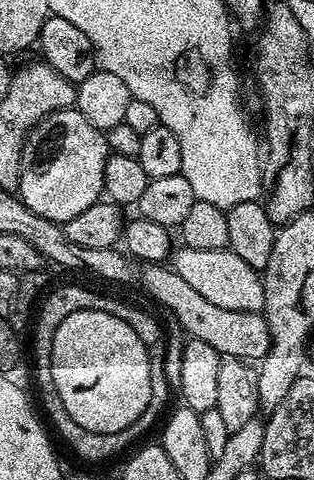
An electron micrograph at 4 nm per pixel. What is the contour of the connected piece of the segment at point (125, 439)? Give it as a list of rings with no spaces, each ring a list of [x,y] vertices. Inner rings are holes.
[[[61,285],[58,289],[50,288],[48,292],[40,298],[39,304],[36,306],[35,315],[37,313],[37,322],[33,325],[33,357],[37,360],[37,389],[41,392],[40,408],[45,408],[44,416],[49,416],[48,424],[57,428],[57,433],[63,440],[69,444],[69,449],[81,461],[109,461],[116,453],[121,453],[140,433],[145,433],[153,425],[153,420],[157,416],[160,418],[166,412],[165,404],[169,401],[169,381],[171,385],[171,377],[166,373],[151,373],[151,399],[147,403],[147,411],[143,411],[143,415],[139,415],[137,422],[129,429],[125,429],[122,433],[92,433],[83,427],[79,427],[79,423],[75,423],[75,419],[71,419],[71,415],[67,415],[67,411],[63,407],[61,398],[55,391],[55,383],[51,379],[51,367],[49,360],[51,359],[51,347],[55,339],[55,331],[59,327],[59,323],[63,323],[63,319],[67,319],[67,315],[75,315],[75,311],[89,311],[94,308],[97,293],[93,289],[88,289],[85,285]]]

